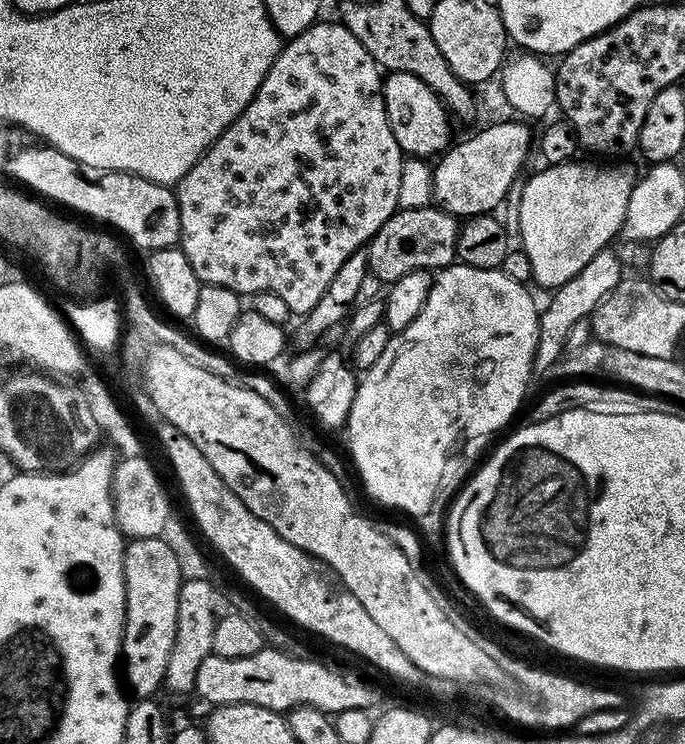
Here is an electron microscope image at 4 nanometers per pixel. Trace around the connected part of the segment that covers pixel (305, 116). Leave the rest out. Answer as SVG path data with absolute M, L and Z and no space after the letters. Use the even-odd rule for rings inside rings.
M317 22L302 30L302 34L291 37L281 47L274 66L270 66L262 86L258 86L246 110L234 118L229 128L204 151L204 157L175 185L180 211L178 247L186 254L186 258L190 258L190 266L194 266L194 274L198 274L201 285L226 286L226 290L234 290L248 298L257 296L259 292L278 294L278 298L285 300L293 314L305 314L318 304L342 264L355 251L363 249L376 231L400 208L402 166L405 159L384 109L384 76L380 65L370 50L366 50L366 46L362 46L362 42L350 34L345 24Z

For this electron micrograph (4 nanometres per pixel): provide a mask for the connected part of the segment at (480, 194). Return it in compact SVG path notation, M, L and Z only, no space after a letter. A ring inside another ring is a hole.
M511 119L488 124L465 140L457 139L435 161L432 170L432 199L445 212L457 218L495 213L496 207L507 198L512 183L521 179L520 171L528 160L528 151L534 148L534 132L532 136L523 119Z

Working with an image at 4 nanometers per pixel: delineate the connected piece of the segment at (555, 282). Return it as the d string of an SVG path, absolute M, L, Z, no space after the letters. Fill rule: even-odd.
M569 162L567 164L550 164L541 167L541 172L536 172L528 181L523 181L524 189L520 192L520 244L519 247L530 258L530 266L532 267L532 280L540 283L547 290L555 290L560 288L566 282L570 282L570 278L574 278L574 274L578 274L578 270L582 270L582 266L586 266L586 262L590 262L590 258L594 258L594 254L598 254L604 248L609 247L620 235L620 228L624 224L627 212L627 204L630 202L631 192L634 190L638 181L637 174L631 172L628 168L603 168L600 164L576 164L577 162Z

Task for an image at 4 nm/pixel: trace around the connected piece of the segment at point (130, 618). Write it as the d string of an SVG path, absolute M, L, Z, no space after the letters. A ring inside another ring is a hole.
M163 536L127 541L124 550L126 614L122 676L126 681L127 691L132 691L133 697L152 698L157 695L156 691L164 688L166 666L170 662L170 650L174 650L174 634L178 630L181 583L178 557L170 550Z

